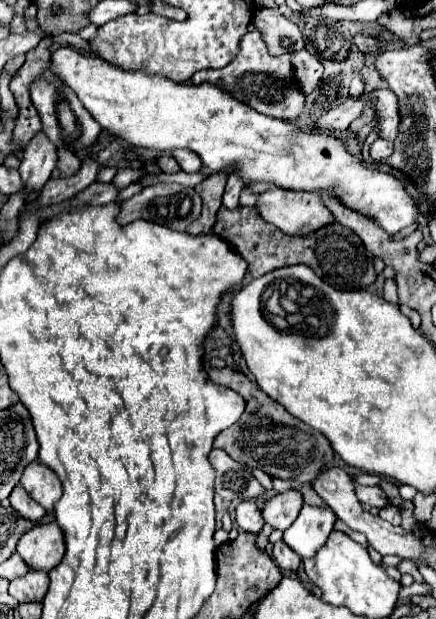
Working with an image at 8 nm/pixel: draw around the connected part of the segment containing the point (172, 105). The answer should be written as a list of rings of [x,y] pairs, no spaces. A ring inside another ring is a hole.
[[[61,47],[53,53],[49,71],[59,75],[63,83],[77,93],[79,101],[87,107],[87,111],[103,129],[109,129],[115,137],[125,139],[133,147],[155,149],[161,153],[171,153],[173,149],[191,149],[211,171],[235,167],[235,173],[239,173],[245,183],[271,181],[283,189],[293,191],[335,191],[347,207],[373,217],[391,235],[417,221],[419,211],[413,199],[407,195],[403,183],[395,179],[395,175],[383,173],[367,163],[357,163],[355,157],[345,151],[341,139],[335,139],[321,131],[299,131],[283,119],[263,117],[261,113],[247,109],[247,105],[243,105],[241,101],[227,97],[227,93],[215,89],[215,85],[181,85],[165,81],[159,75],[151,77],[143,71],[121,71],[117,65],[105,63],[99,57],[75,51],[71,47]]]

